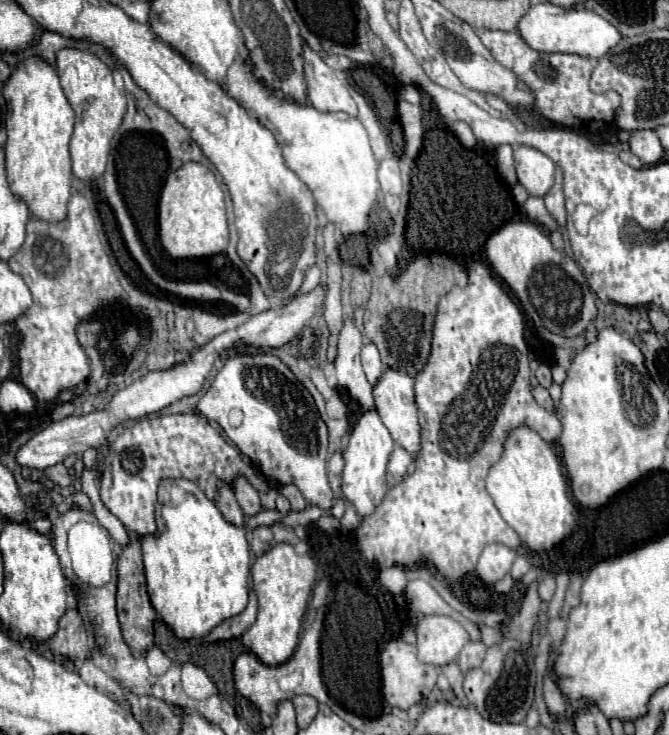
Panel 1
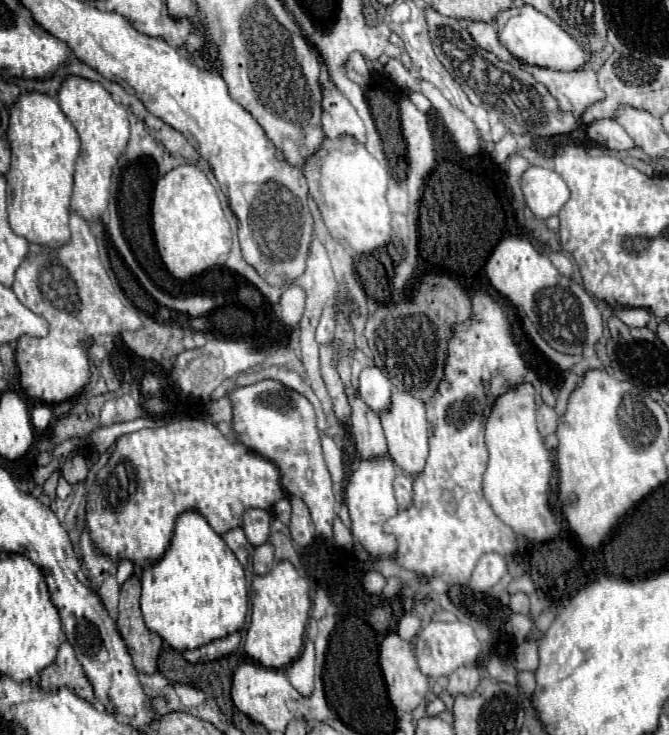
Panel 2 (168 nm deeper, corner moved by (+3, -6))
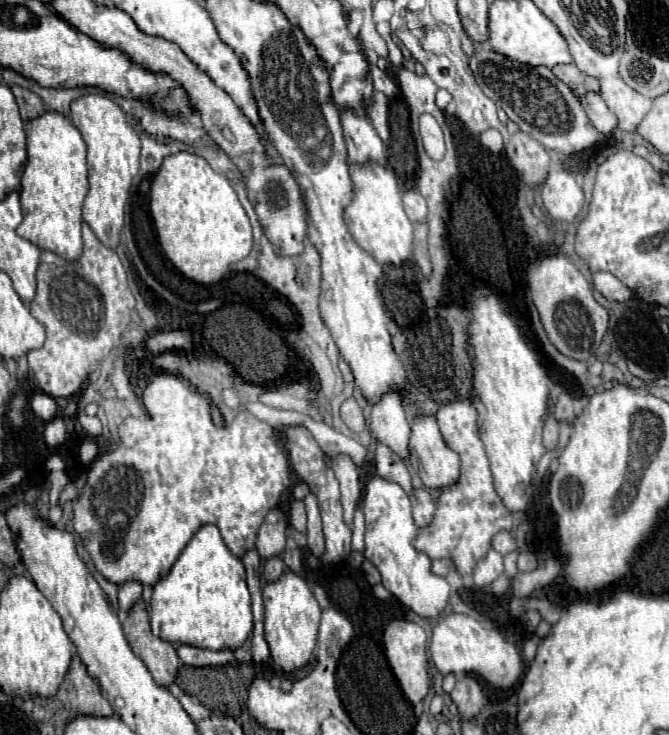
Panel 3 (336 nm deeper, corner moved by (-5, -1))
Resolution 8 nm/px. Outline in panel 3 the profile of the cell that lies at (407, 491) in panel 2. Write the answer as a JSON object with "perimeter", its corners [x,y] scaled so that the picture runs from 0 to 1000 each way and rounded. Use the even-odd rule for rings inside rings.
{"perimeter":[[[617,665],[614,671],[614,693],[617,693],[617,706],[623,717],[635,717],[644,703],[647,703],[647,679],[638,665]]]}

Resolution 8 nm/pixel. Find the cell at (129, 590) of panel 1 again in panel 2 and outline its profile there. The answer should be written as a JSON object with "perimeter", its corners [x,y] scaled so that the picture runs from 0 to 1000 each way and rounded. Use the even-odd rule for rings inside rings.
{"perimeter":[[[196,784],[181,797],[175,854],[193,882],[202,909],[214,917],[232,917],[235,895],[244,884],[244,871],[220,857],[208,830],[208,811],[211,811],[211,792],[205,784]]]}

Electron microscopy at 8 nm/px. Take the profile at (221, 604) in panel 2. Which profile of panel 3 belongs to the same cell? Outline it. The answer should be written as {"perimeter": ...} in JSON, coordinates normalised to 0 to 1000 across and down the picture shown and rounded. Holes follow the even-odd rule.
{"perimeter":[[[303,714],[277,741],[256,777],[232,793],[226,856],[229,864],[253,875],[277,875],[300,883],[351,883],[372,867],[378,834],[366,771],[333,739],[321,714]]]}

